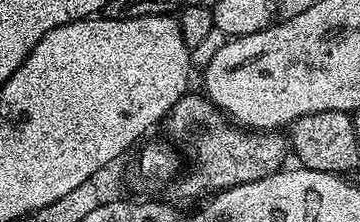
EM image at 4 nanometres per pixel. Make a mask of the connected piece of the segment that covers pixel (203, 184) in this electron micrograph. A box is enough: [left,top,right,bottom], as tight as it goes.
[164,92,288,198]

